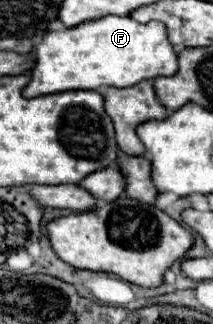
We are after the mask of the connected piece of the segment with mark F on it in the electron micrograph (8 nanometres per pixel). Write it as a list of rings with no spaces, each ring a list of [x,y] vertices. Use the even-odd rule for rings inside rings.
[[[103,16],[75,28],[49,32],[35,46],[37,64],[31,70],[31,82],[23,96],[37,98],[67,90],[99,90],[99,88],[127,88],[141,80],[155,80],[159,76],[173,76],[179,70],[177,52],[167,38],[167,28],[161,22],[139,24],[133,18]]]

